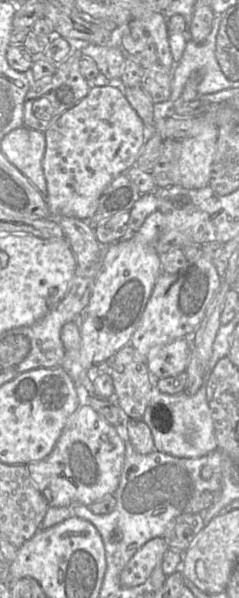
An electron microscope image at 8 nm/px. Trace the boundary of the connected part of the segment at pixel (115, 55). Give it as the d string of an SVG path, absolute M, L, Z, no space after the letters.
M84 44L80 48L82 56L93 59L102 73L109 80L119 80L123 70L124 52L118 45Z

